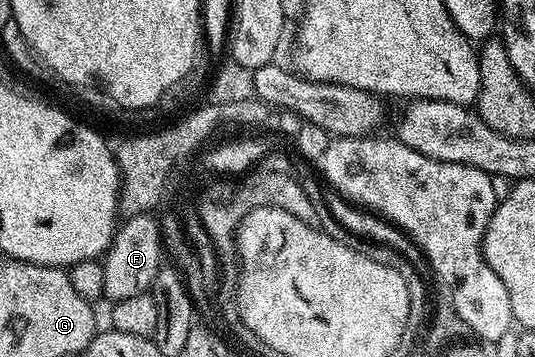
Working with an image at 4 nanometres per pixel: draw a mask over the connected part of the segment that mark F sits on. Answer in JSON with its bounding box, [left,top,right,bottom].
[103,212,163,302]

